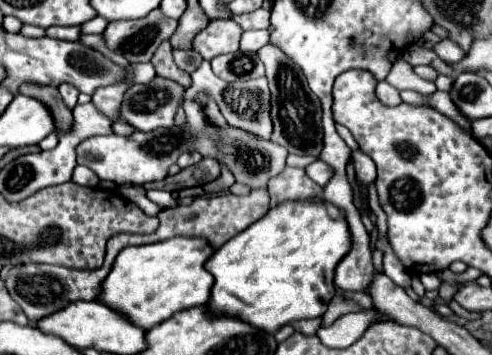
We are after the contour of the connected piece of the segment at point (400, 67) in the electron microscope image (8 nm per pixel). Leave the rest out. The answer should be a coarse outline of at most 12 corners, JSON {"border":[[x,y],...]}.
{"border":[[403,59],[392,64],[386,80],[399,91],[433,94],[433,82],[419,78]]}

